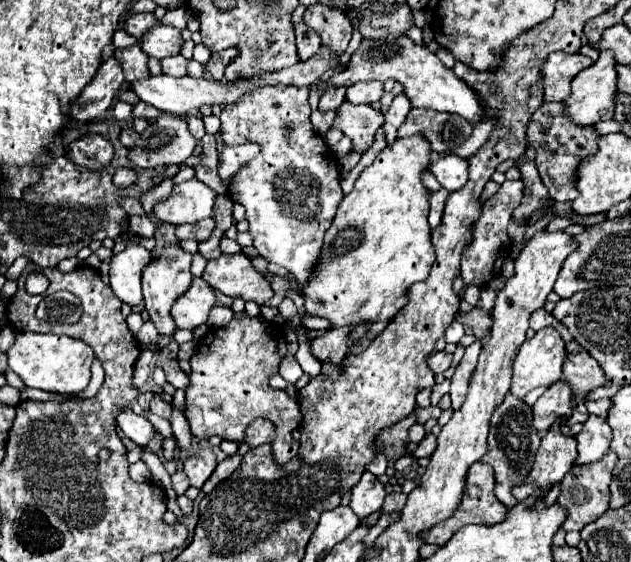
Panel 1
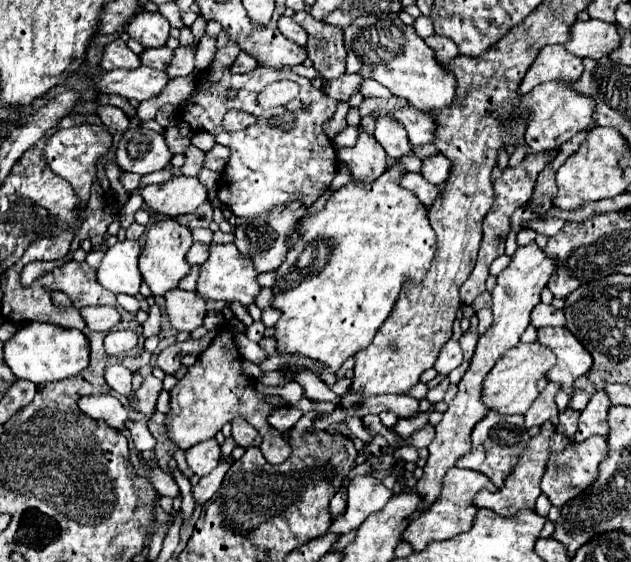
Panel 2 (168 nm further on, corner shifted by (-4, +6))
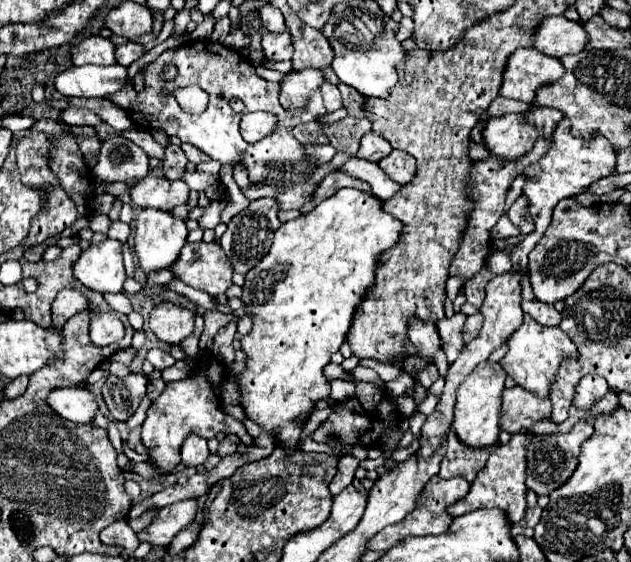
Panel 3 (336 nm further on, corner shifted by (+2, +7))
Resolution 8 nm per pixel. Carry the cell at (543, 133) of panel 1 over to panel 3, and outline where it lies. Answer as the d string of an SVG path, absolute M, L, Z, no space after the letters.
M520 195L520 197L516 199L516 203L510 207L508 219L510 219L516 227L520 227L520 233L524 233L524 235L528 235L528 233L534 231L534 219L532 219L532 215L528 213L528 201L526 201L524 195Z

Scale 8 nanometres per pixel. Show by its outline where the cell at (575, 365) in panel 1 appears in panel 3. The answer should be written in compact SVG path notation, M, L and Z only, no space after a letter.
M524 315L524 323L512 333L510 351L502 359L506 373L524 389L538 393L540 397L550 397L550 387L554 383L554 375L562 365L562 359L574 359L578 355L576 345L558 329L558 327L544 327L538 325L530 315Z

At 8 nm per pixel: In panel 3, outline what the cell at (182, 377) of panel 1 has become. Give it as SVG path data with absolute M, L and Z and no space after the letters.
M150 349L146 359L148 359L158 371L162 371L162 369L166 369L166 367L170 367L170 365L176 363L176 359L174 359L168 351L162 351L162 349Z

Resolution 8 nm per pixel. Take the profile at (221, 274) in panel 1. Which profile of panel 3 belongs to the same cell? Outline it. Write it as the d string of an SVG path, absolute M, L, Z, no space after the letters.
M218 241L186 243L172 269L180 281L214 297L226 293L234 275L234 269Z

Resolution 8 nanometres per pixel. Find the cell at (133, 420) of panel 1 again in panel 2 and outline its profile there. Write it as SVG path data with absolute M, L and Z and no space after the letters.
M110 394L80 396L78 408L92 420L104 420L108 426L116 430L124 430L124 422L128 420L128 408L122 406L120 400Z

